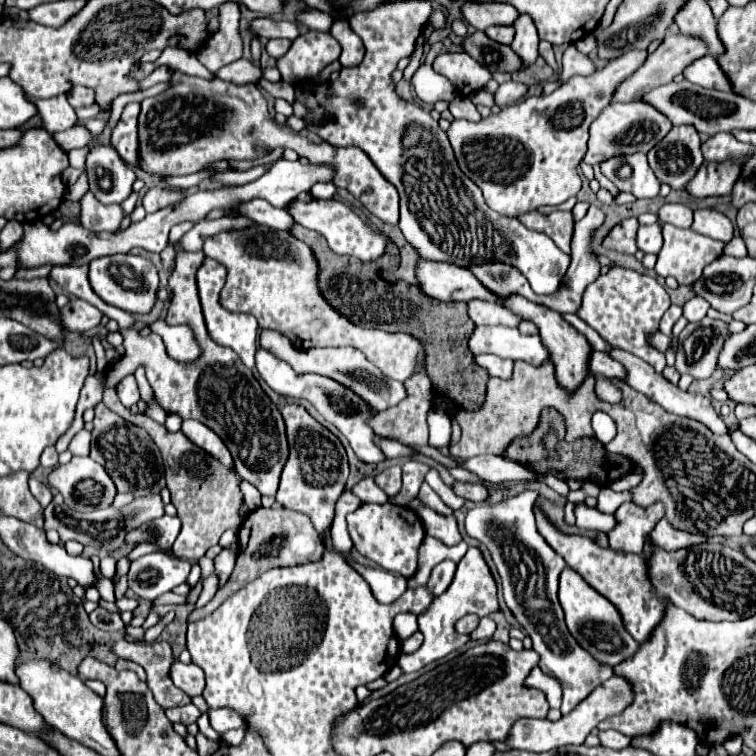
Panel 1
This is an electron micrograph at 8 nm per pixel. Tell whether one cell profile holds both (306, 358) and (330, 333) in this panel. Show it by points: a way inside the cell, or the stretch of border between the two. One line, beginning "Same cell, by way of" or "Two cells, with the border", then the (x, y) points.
Two cells, with the border (278, 331), (289, 338), (293, 347), (300, 350), (315, 347), (352, 346), (352, 348), (360, 349), (360, 352), (363, 352), (364, 355)

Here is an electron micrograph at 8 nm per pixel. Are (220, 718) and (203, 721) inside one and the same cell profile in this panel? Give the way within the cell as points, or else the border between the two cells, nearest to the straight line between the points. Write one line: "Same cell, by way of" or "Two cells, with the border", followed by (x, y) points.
Two cells, with the border (208, 713), (211, 722), (211, 727), (213, 727), (213, 729), (215, 729), (217, 733), (221, 734)

